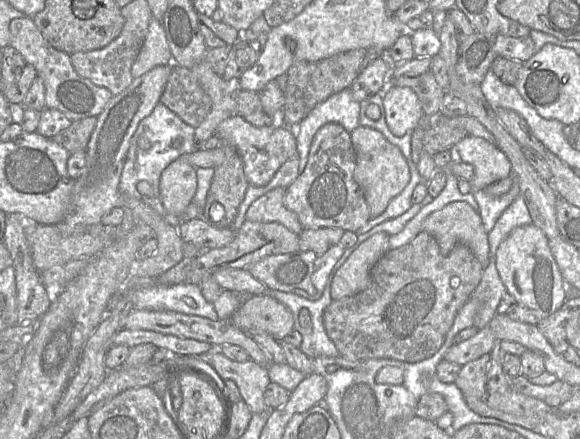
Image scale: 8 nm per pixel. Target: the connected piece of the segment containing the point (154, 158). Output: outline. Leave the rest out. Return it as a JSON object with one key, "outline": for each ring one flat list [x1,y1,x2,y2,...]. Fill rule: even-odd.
{"outline":[[159,102,150,115,143,118,131,139,130,147,124,162,119,192,126,198,143,200,167,220,167,212,160,198,160,178,165,168,183,154,193,153,200,148,194,140,195,128,185,123,167,106],[145,136,151,142,149,149,141,149,137,142,139,137],[140,181,148,182,153,190,153,196,144,196,139,193,137,184]]}

